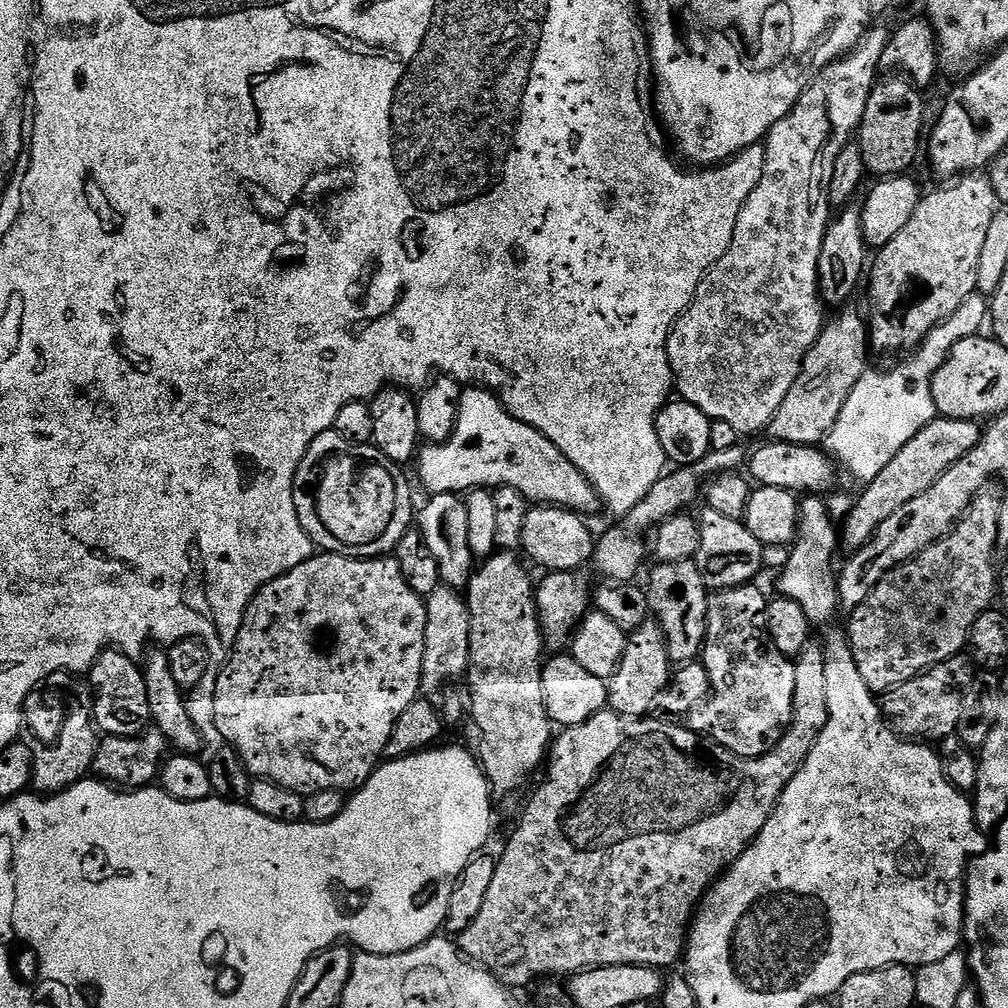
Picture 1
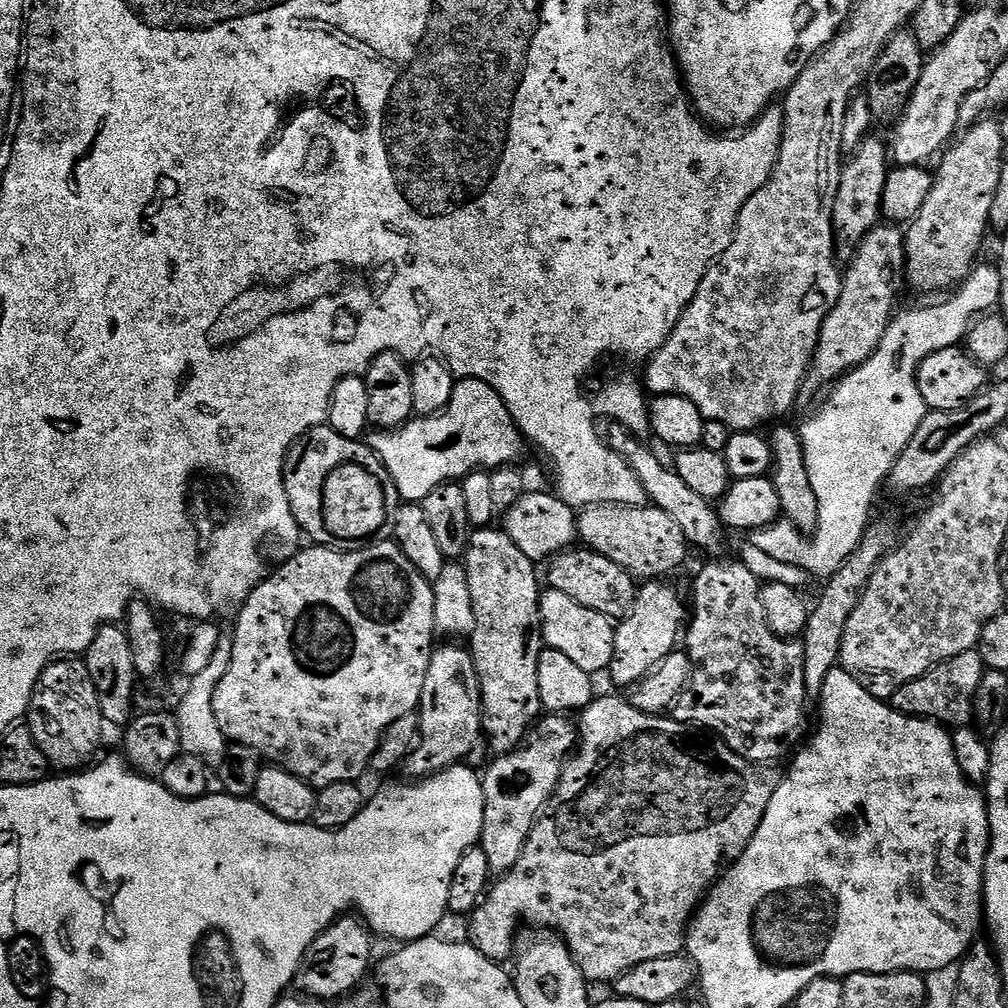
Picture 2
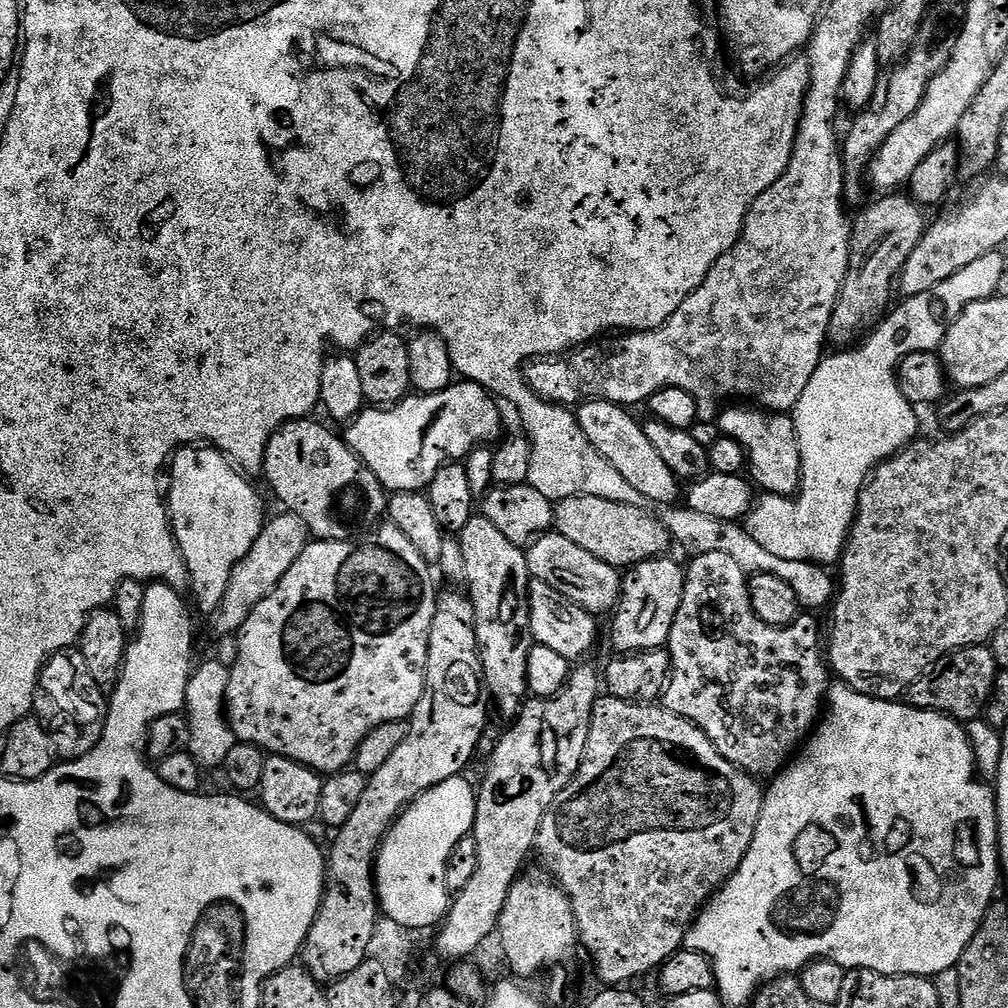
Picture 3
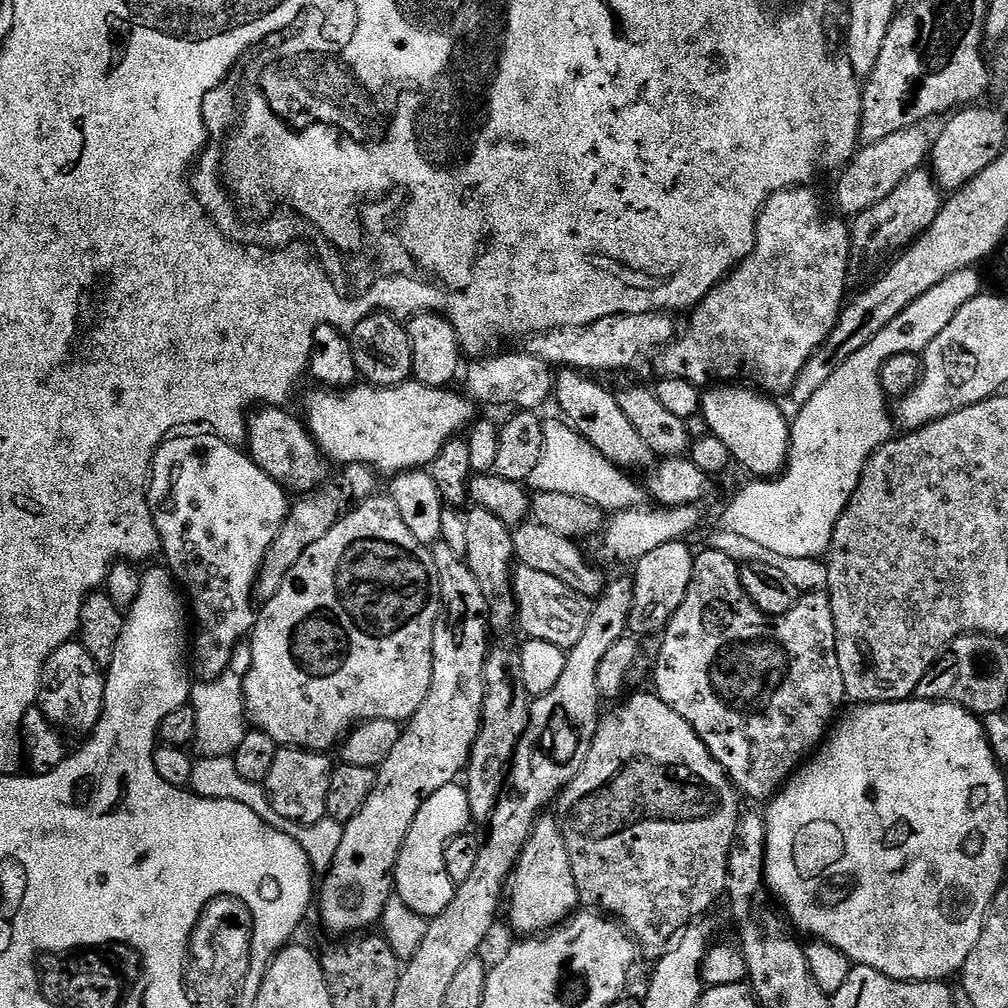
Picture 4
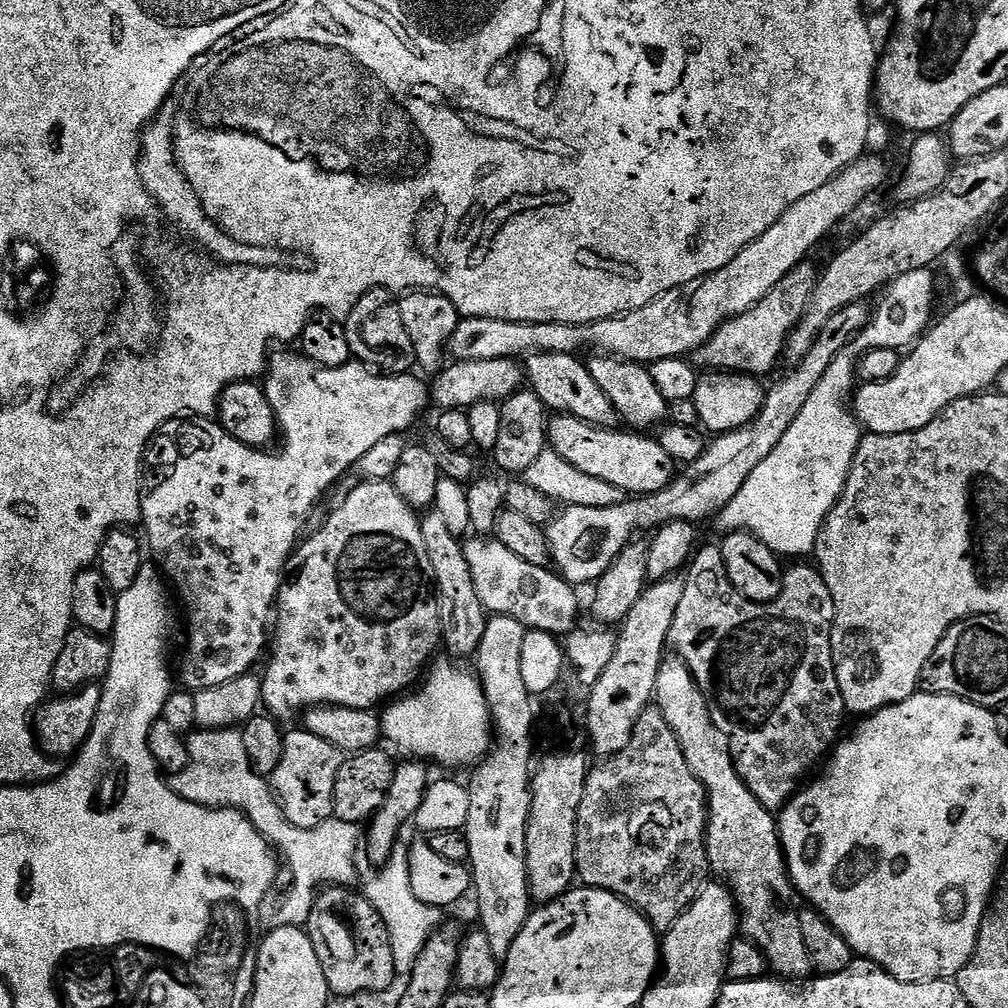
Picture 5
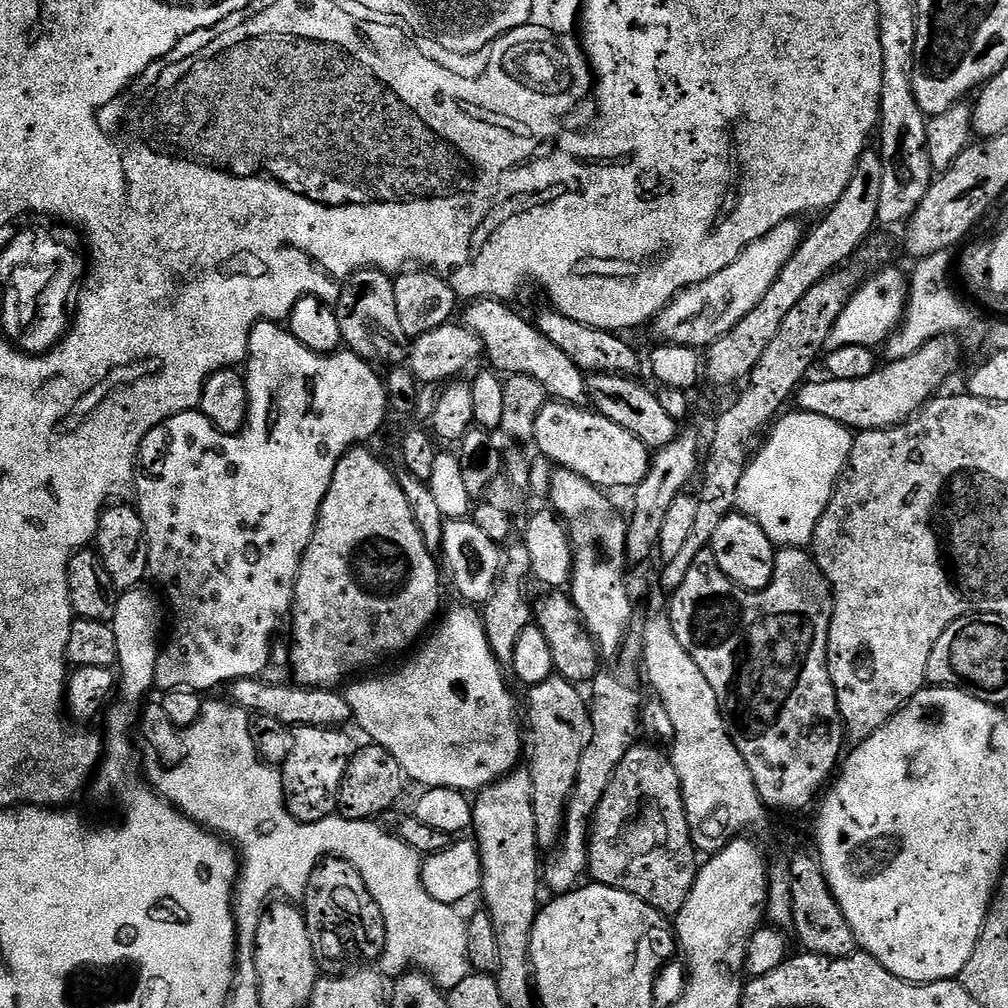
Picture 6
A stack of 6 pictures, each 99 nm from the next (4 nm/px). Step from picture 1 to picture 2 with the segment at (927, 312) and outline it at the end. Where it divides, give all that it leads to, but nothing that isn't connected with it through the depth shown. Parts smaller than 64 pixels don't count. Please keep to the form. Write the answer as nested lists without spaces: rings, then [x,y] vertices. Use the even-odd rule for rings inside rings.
[[[992,119],[977,120],[967,129],[968,133],[964,137],[960,136],[939,157],[940,169],[935,169],[930,198],[926,198],[926,206],[922,206],[922,210],[915,220],[907,225],[904,232],[906,280],[908,276],[909,282],[920,292],[940,292],[943,288],[955,289],[972,273],[978,263],[976,255],[984,244],[984,231],[988,232],[990,228],[990,210],[1003,166],[1006,163],[1006,157],[1004,157],[1006,137],[1000,129],[1001,121]]]

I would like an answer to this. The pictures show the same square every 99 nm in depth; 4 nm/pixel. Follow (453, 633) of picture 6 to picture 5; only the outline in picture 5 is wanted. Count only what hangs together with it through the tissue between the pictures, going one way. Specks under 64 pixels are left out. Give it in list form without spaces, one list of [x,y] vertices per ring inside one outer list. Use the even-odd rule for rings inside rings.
[[[451,659],[439,660],[431,665],[427,673],[428,681],[426,676],[415,691],[385,707],[389,708],[380,716],[382,736],[404,758],[411,758],[416,762],[433,760],[444,768],[467,769],[479,764],[494,743],[492,714],[477,673],[472,670],[467,672],[466,669],[451,664],[456,663]]]

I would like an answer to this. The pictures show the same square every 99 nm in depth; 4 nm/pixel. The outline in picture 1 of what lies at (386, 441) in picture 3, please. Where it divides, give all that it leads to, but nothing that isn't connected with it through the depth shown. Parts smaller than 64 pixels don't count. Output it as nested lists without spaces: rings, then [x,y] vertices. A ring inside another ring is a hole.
[[[468,386],[461,391],[460,403],[456,405],[456,425],[450,434],[450,438],[442,444],[429,443],[421,447],[418,452],[418,461],[420,460],[420,484],[425,488],[425,493],[437,496],[454,492],[457,494],[467,494],[473,488],[486,488],[495,490],[497,488],[513,488],[518,490],[533,505],[553,505],[558,508],[565,508],[571,512],[587,514],[598,508],[598,497],[594,486],[534,426],[530,426],[521,420],[515,420],[494,392],[488,391],[483,386]]]

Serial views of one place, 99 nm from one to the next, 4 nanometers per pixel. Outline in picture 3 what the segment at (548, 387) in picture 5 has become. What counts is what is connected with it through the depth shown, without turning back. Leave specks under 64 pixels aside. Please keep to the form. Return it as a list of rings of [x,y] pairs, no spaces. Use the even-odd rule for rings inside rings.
[[[585,400],[575,409],[576,421],[582,426],[582,434],[586,434],[590,446],[594,446],[594,450],[598,450],[598,454],[602,454],[602,458],[606,458],[606,462],[610,462],[610,466],[614,466],[614,470],[618,470],[618,474],[622,474],[622,478],[626,478],[626,482],[634,486],[637,497],[645,501],[653,500],[654,503],[660,504],[659,506],[675,505],[679,501],[676,499],[679,496],[681,499],[682,496],[681,481],[670,470],[670,466],[662,462],[662,457],[658,455],[658,450],[654,450],[650,438],[646,438],[643,423],[639,419],[636,421],[628,412],[631,411],[625,405],[609,400]]]

